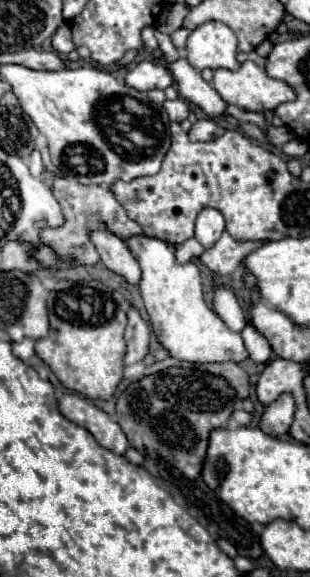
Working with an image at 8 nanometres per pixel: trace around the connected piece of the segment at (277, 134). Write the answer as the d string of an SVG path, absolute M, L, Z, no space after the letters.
M270 126L268 132L266 132L266 136L268 136L268 140L270 140L274 146L282 146L282 144L286 144L288 140L294 138L294 132L290 132L286 126L282 126L282 128Z

